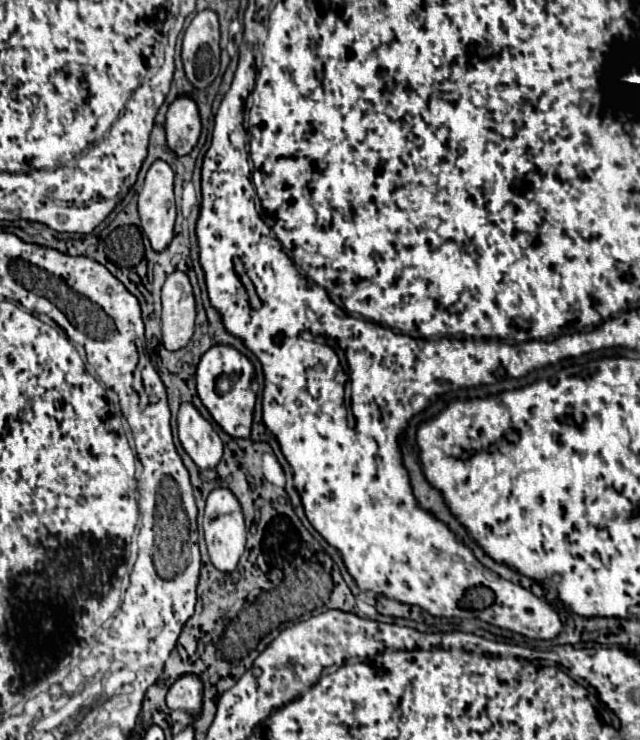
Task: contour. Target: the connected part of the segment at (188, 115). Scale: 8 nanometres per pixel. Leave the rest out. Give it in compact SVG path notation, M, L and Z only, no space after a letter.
M187 96L177 98L169 106L165 134L167 134L167 146L177 156L187 156L195 148L201 134L201 120L197 106L191 98Z

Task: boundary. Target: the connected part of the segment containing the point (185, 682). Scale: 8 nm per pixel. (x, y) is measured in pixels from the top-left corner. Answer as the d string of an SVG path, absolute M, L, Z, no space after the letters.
M181 676L167 692L167 706L171 710L197 714L201 710L201 690L201 680L197 676Z

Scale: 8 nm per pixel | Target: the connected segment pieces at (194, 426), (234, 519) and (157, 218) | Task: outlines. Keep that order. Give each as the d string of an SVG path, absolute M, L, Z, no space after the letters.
M181 404L177 430L183 450L201 470L213 470L223 454L223 444L211 424L197 412L193 404Z
M217 488L209 494L207 506L205 506L205 518L203 518L203 532L205 532L205 542L207 542L211 564L219 572L233 572L237 568L239 556L245 551L246 542L245 522L243 522L241 506L229 490Z
M157 160L145 178L139 192L139 218L151 248L163 252L173 240L175 226L175 198L173 198L173 170L167 162Z

